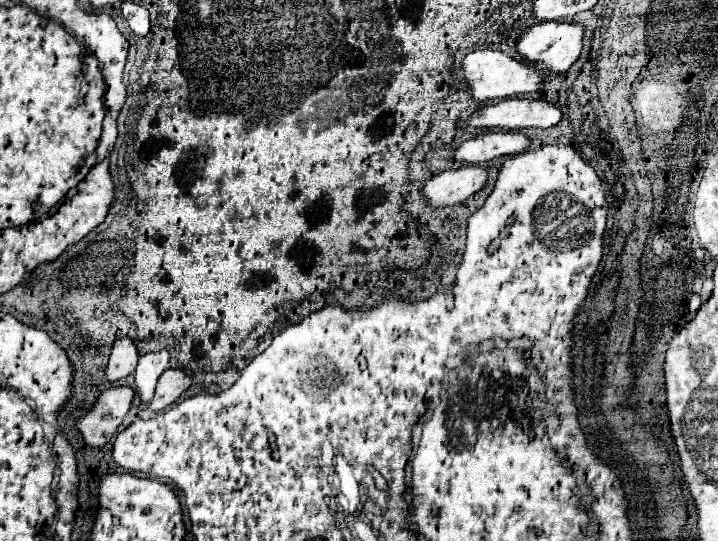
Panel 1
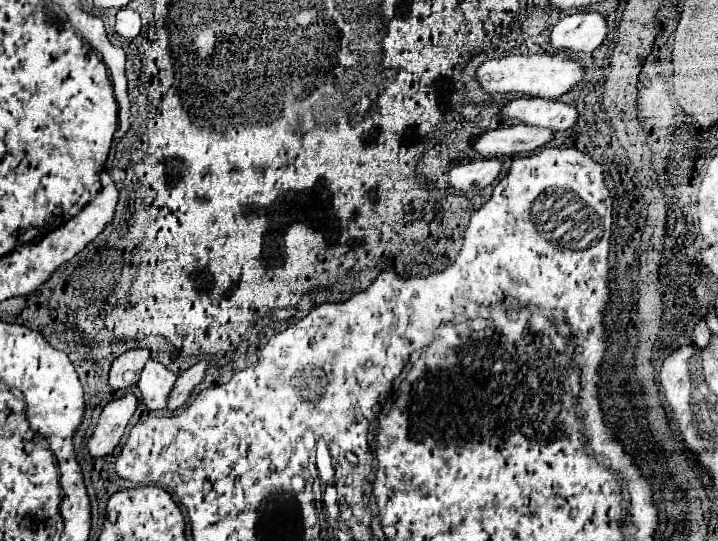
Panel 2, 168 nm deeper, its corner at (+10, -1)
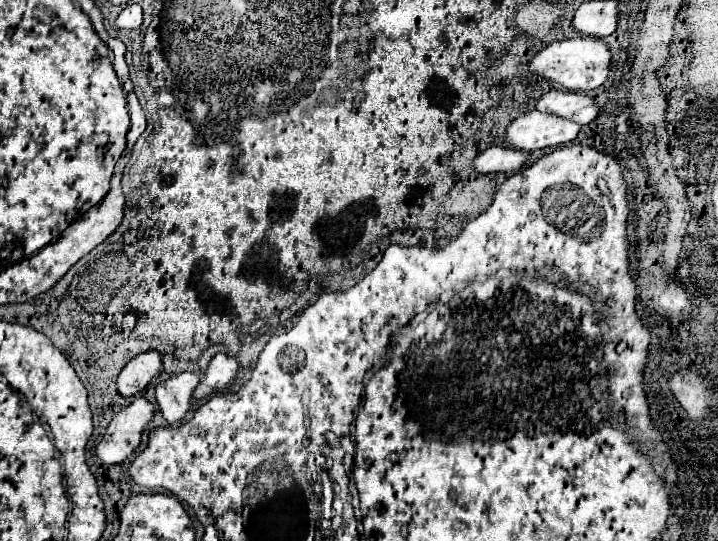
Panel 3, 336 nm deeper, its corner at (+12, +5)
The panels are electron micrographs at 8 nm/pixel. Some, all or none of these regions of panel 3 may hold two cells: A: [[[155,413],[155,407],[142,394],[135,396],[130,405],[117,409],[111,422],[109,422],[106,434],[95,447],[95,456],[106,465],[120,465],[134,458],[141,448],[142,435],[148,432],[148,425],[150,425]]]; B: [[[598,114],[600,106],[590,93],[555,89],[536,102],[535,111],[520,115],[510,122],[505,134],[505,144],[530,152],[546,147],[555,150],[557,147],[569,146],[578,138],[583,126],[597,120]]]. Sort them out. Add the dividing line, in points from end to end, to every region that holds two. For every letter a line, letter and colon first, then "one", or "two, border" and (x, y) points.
A: one
B: two, border (536, 110), (552, 112), (573, 120), (582, 126)

